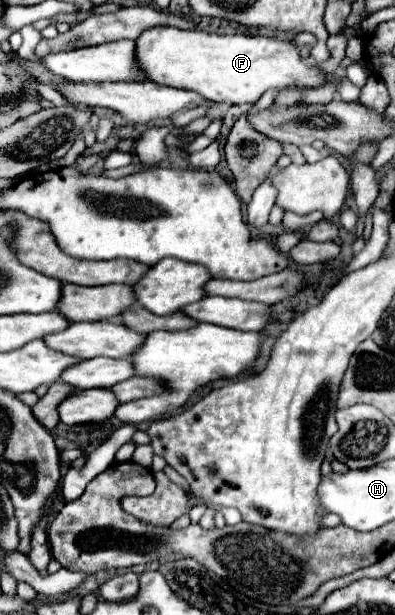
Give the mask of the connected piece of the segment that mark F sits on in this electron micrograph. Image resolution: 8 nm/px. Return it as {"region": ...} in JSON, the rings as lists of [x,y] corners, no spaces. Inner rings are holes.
{"region":[[[161,26],[147,30],[137,38],[137,60],[149,80],[193,90],[205,96],[211,102],[225,102],[225,104],[255,104],[263,92],[267,90],[285,90],[285,88],[317,88],[323,86],[327,76],[315,68],[313,60],[301,58],[299,54],[301,46],[297,46],[293,40],[283,38],[267,38],[267,36],[245,36],[245,34],[211,34],[203,30],[177,30],[171,26]]]}

